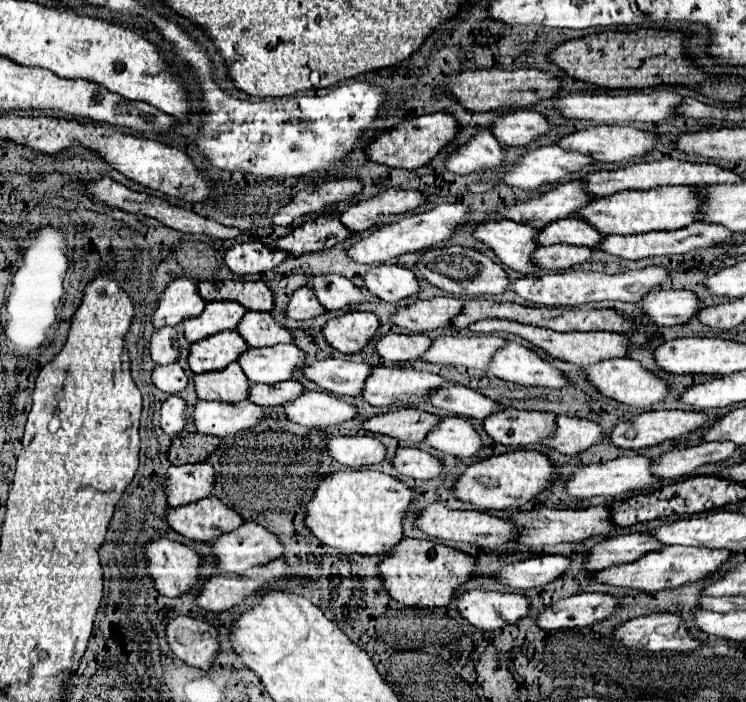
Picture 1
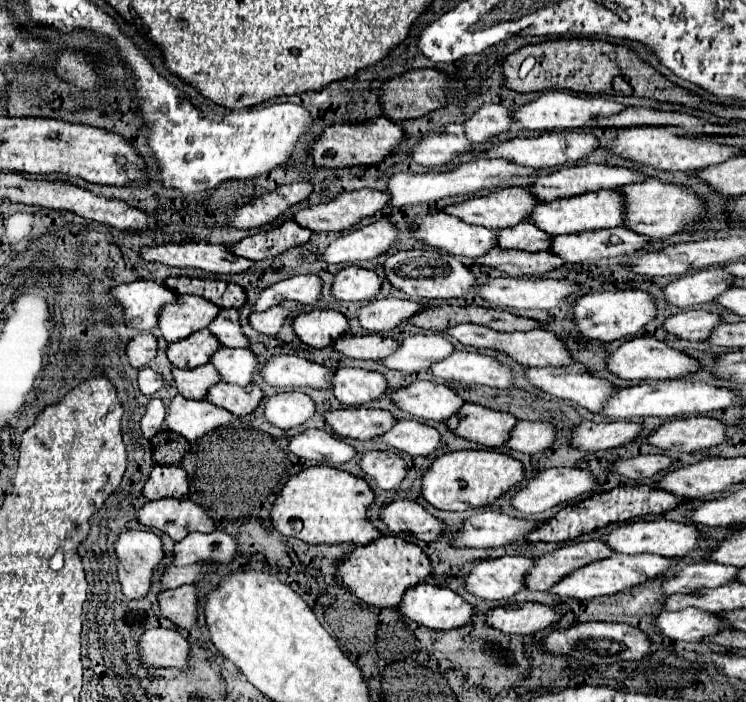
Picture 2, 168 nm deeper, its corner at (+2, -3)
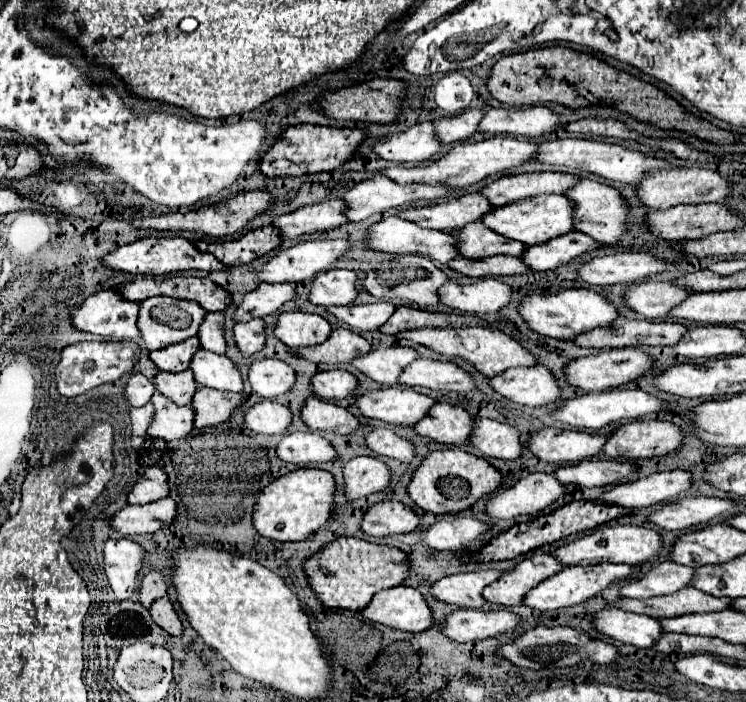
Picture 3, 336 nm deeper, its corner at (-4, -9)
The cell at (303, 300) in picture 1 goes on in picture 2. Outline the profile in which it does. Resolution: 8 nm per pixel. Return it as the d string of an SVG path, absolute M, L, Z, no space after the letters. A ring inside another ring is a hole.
M285 300L285 304L277 304L265 312L253 312L249 316L249 320L251 320L255 330L269 334L269 336L275 336L281 330L281 326L285 324L285 320L295 316L301 310L303 310L303 306L297 304L295 300Z

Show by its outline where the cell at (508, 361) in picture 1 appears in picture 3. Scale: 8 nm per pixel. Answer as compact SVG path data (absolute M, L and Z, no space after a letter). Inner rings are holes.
M415 360L397 380L401 386L417 386L417 388L431 388L431 390L455 390L465 392L473 390L475 382L469 372L457 368L451 362L439 362L439 360Z

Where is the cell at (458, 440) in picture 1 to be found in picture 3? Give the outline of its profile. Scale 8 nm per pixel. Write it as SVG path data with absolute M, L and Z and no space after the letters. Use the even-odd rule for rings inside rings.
M387 428L371 430L369 434L365 434L365 446L373 450L377 456L389 456L401 462L411 462L415 452L415 446L411 442L399 438L395 432Z

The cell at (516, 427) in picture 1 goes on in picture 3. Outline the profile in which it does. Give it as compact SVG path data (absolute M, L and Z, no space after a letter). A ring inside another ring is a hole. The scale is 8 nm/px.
M437 402L431 406L427 416L415 422L411 428L429 440L453 446L469 444L473 416L459 406L451 406L447 402Z

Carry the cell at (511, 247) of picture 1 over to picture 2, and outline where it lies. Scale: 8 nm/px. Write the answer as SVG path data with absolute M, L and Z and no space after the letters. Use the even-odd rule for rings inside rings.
M445 212L417 218L415 224L419 226L415 238L425 242L427 246L441 248L455 256L469 256L477 260L485 256L485 252L497 248L497 230L465 224L463 220L457 220L455 216L449 216Z

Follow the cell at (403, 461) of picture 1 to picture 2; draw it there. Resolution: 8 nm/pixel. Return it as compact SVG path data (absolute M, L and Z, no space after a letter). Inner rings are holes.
M373 450L363 454L361 468L377 480L383 490L397 490L407 476L407 462L393 450Z

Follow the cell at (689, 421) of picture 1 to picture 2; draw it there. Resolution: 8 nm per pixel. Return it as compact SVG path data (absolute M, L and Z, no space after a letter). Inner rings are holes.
M583 422L573 430L573 446L583 450L611 450L635 442L643 424L639 422Z

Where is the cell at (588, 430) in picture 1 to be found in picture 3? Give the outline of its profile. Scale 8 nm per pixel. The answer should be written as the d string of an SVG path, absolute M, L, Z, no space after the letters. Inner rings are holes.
M475 418L473 430L469 434L469 444L487 458L515 460L521 454L519 432L509 424L487 418Z

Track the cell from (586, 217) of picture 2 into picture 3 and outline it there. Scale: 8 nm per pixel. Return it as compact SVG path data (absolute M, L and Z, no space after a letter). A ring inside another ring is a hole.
M541 194L535 198L525 198L519 202L511 202L499 208L493 208L491 214L485 214L479 222L483 222L495 234L523 242L527 246L547 242L559 234L567 234L573 230L573 204L561 194Z

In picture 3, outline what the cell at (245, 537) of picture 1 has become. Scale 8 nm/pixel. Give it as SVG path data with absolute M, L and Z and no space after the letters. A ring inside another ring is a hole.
M147 572L141 580L141 586L139 586L139 596L137 596L137 602L145 608L149 608L153 604L155 598L161 598L167 594L167 584L165 584L165 578L161 572Z

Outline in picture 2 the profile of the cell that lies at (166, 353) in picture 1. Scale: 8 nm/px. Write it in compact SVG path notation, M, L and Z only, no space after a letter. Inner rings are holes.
M151 332L137 334L127 346L127 354L129 354L131 366L135 368L147 366L157 356L157 338Z

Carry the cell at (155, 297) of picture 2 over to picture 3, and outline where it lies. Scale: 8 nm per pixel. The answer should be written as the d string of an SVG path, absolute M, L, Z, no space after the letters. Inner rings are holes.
M113 290L91 294L83 304L71 308L71 326L81 332L107 336L113 340L135 340L139 304L121 298Z

